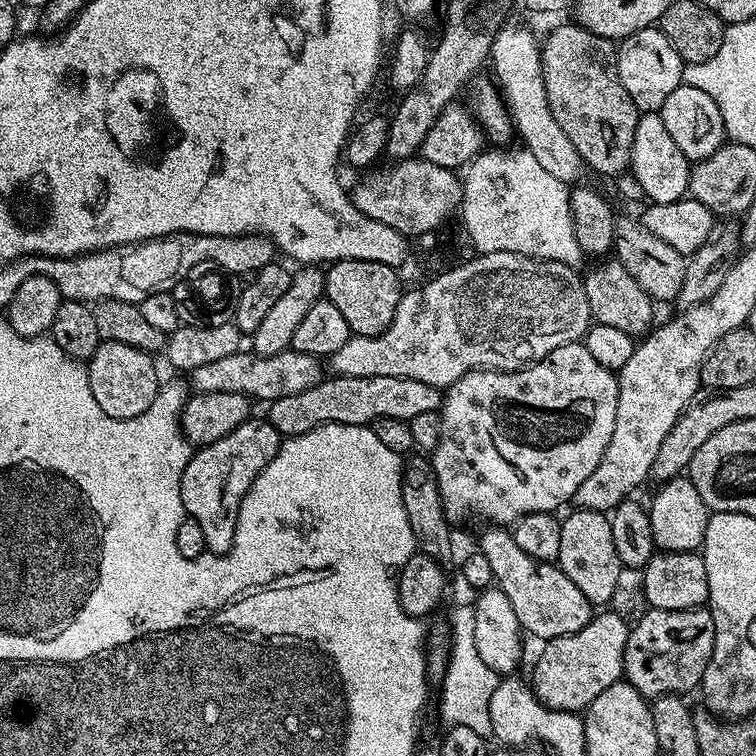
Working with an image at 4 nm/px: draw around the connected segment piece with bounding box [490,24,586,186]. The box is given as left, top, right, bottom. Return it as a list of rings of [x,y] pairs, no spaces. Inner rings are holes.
[[[508,24],[505,28],[503,25],[492,39],[490,68],[492,64],[492,72],[496,75],[495,83],[504,97],[504,103],[508,105],[508,111],[512,113],[512,121],[519,139],[520,136],[524,139],[523,147],[530,154],[534,154],[540,165],[548,173],[554,174],[554,178],[572,186],[581,179],[579,176],[586,172],[586,165],[578,150],[574,150],[574,142],[566,138],[566,133],[560,129],[550,110],[542,74],[540,49],[538,36],[536,40],[530,29],[523,28],[520,24]]]

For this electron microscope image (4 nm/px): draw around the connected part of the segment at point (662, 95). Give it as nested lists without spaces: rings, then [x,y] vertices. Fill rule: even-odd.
[[[656,26],[630,34],[619,41],[616,49],[618,78],[626,94],[630,94],[636,111],[641,114],[659,112],[662,102],[666,102],[666,97],[682,83],[684,66],[684,60],[678,50],[670,46],[670,38],[666,38],[666,34]]]

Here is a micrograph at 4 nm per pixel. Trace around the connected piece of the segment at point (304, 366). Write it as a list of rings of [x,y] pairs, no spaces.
[[[241,350],[230,354],[230,358],[222,358],[218,362],[209,362],[206,366],[198,366],[190,373],[191,387],[197,393],[202,392],[234,392],[243,394],[257,401],[271,402],[278,398],[286,398],[286,394],[302,394],[302,390],[310,390],[326,379],[326,372],[320,369],[321,357],[285,350],[273,356],[257,356],[251,351]]]

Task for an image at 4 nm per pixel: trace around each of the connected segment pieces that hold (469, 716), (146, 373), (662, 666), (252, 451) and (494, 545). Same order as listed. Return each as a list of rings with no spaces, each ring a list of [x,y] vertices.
[[[460,608],[452,616],[450,627],[450,655],[448,667],[442,677],[444,693],[440,696],[440,716],[445,725],[468,726],[485,738],[492,736],[488,703],[498,683],[498,672],[488,668],[482,658],[478,658],[478,646],[474,646],[474,618],[472,608]]]
[[[109,340],[101,341],[86,367],[91,394],[110,418],[134,418],[150,408],[150,403],[154,402],[162,383],[153,360],[155,359],[151,353],[138,350],[137,347]]]
[[[707,607],[687,608],[686,610],[658,610],[657,608],[648,608],[645,616],[637,624],[631,625],[626,642],[626,654],[624,655],[624,674],[623,679],[629,684],[633,684],[638,691],[646,698],[655,698],[657,696],[675,696],[677,694],[688,694],[688,691],[699,689],[700,679],[704,676],[706,666],[710,662],[710,654],[714,650],[714,618]]]
[[[249,418],[242,426],[230,430],[226,438],[218,438],[218,442],[210,442],[193,451],[180,475],[182,502],[185,513],[202,526],[202,538],[206,538],[209,553],[223,554],[232,549],[242,502],[254,478],[270,466],[281,447],[280,431],[267,418]]]
[[[488,526],[480,536],[478,550],[486,556],[493,570],[495,587],[501,588],[518,614],[518,622],[525,633],[537,636],[540,642],[547,642],[559,636],[569,636],[586,627],[594,615],[594,606],[566,578],[566,574],[555,563],[543,564],[540,560],[530,558],[514,542],[511,531],[504,526]]]

